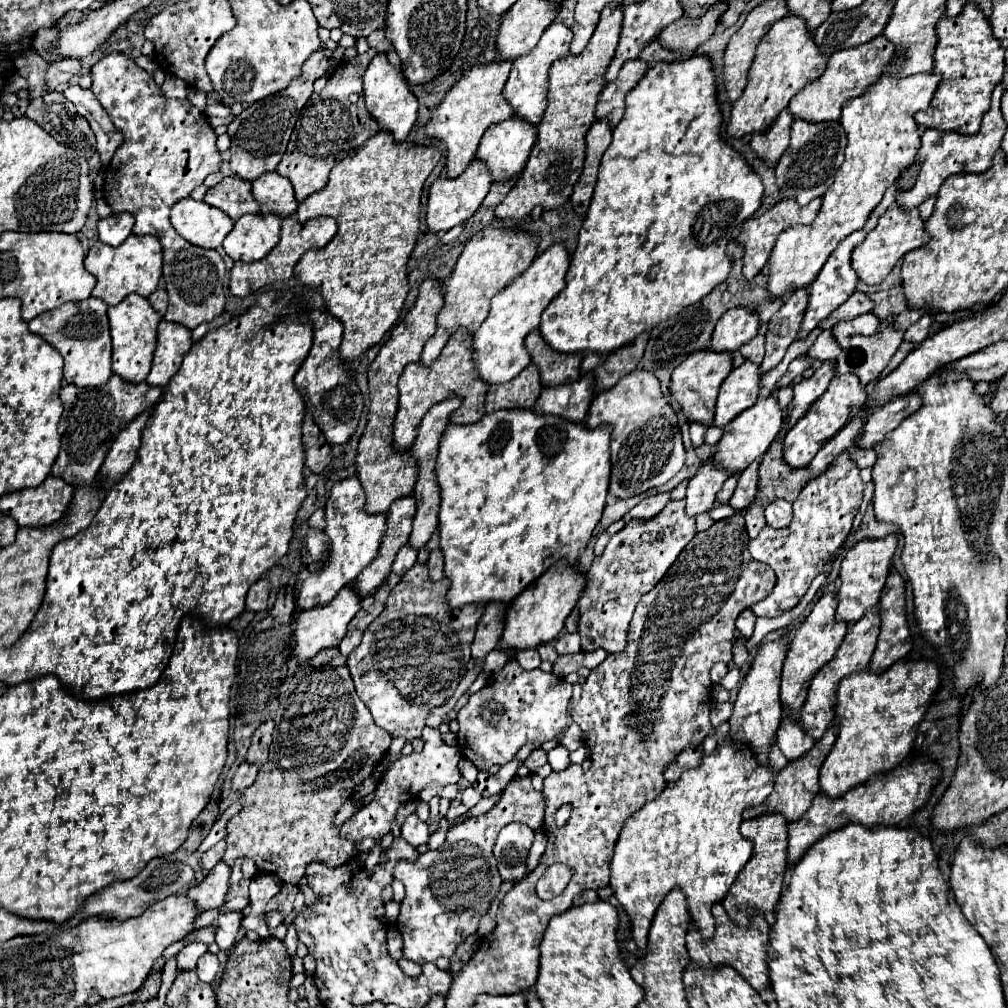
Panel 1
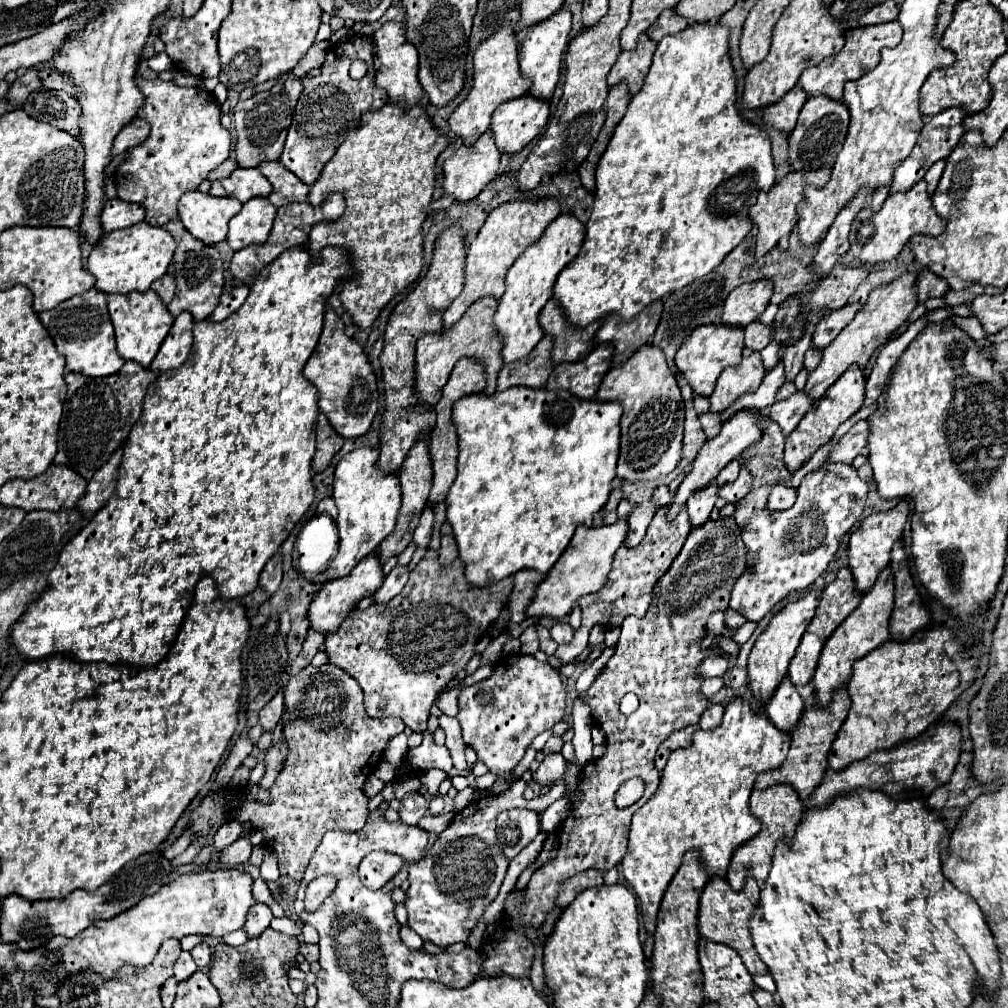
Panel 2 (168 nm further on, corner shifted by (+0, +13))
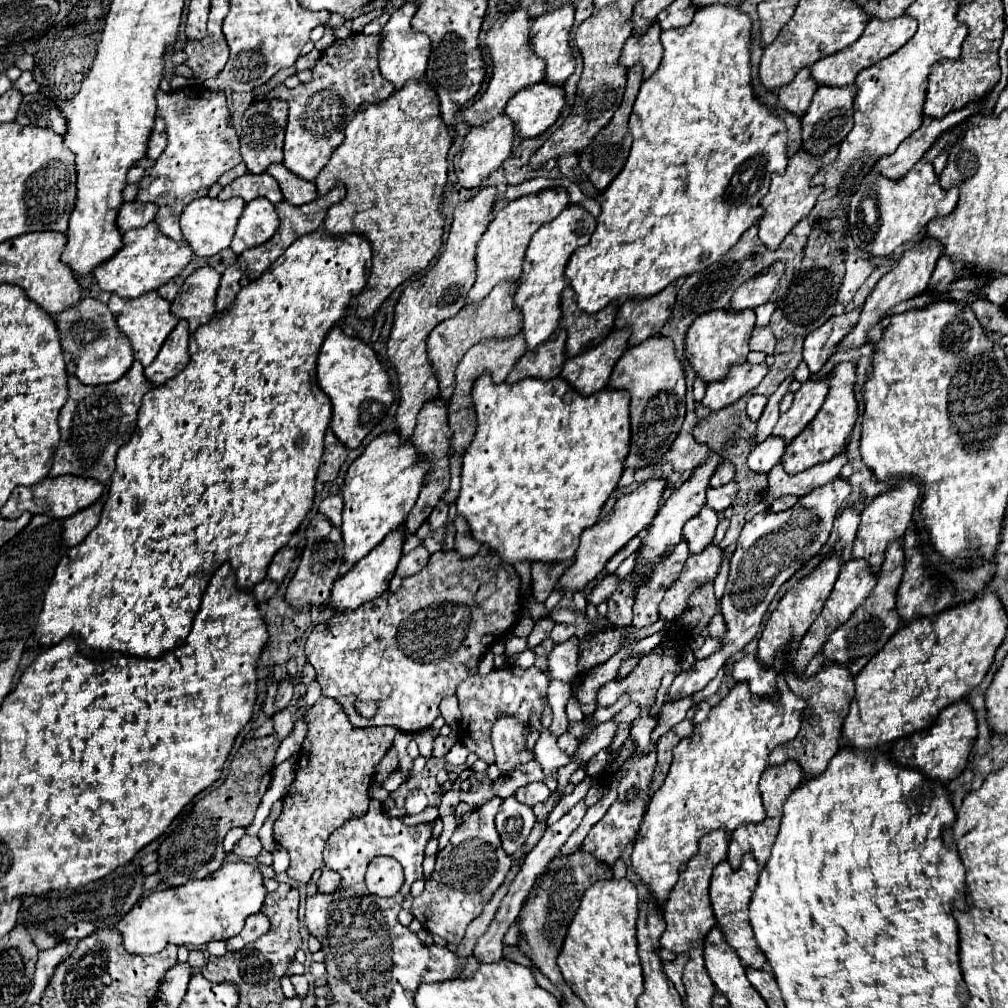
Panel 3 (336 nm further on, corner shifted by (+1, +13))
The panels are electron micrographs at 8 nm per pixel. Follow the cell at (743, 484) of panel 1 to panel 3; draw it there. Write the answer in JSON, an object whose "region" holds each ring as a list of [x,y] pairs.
{"region":[[[732,480],[732,482],[728,482],[728,484],[720,486],[720,488],[708,488],[706,504],[710,508],[714,508],[716,512],[720,512],[720,510],[732,506],[732,502],[736,498],[736,492],[738,492],[738,482],[736,480]]]}

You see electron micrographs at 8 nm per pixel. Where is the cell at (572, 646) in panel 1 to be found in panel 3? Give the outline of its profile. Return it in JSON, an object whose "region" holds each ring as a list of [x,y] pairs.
{"region":[[[556,624],[550,638],[554,640],[554,644],[560,644],[560,642],[566,642],[570,636],[574,636],[574,626],[570,624]]]}

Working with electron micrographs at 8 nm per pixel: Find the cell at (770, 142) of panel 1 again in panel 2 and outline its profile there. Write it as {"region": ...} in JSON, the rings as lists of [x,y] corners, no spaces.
{"region":[[[797,84],[779,102],[771,104],[765,110],[763,120],[767,124],[775,126],[777,130],[791,132],[795,128],[795,124],[797,124],[797,116],[799,116],[799,110],[803,108],[805,100],[807,100],[807,92]]]}

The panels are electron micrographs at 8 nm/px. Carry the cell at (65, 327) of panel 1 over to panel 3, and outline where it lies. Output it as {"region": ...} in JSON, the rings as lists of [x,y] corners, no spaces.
{"region":[[[84,298],[78,304],[54,316],[60,334],[60,344],[76,364],[76,376],[82,384],[110,384],[116,382],[134,362],[130,342],[118,332],[112,312],[96,298]]]}

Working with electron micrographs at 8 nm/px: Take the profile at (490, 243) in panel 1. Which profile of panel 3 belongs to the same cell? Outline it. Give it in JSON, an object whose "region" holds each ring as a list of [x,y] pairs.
{"region":[[[562,186],[546,188],[546,190],[540,190],[536,194],[526,194],[526,196],[520,196],[516,200],[508,202],[494,216],[488,230],[482,234],[482,238],[478,242],[478,248],[476,248],[476,282],[466,296],[466,304],[482,302],[496,284],[506,282],[506,280],[516,280],[522,272],[522,258],[524,258],[524,252],[526,252],[526,246],[528,246],[532,234],[544,222],[554,220],[568,204],[570,204],[568,194]]]}

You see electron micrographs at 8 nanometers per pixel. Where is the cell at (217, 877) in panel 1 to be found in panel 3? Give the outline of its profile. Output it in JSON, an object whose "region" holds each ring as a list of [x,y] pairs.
{"region":[[[244,836],[244,838],[240,838],[238,842],[236,842],[236,846],[234,846],[234,854],[238,856],[238,858],[254,858],[254,856],[258,856],[258,852],[262,850],[262,844],[260,844],[260,840],[258,840],[258,836]]]}

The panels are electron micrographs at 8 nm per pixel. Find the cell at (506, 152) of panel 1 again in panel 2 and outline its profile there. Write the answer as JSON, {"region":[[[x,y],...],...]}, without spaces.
{"region":[[[525,94],[521,98],[503,102],[493,112],[491,132],[501,152],[519,152],[531,142],[549,120],[549,102]]]}

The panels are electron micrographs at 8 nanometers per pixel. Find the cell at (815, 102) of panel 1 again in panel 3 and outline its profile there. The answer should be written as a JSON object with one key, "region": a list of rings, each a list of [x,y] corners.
{"region":[[[900,16],[900,18],[894,18],[894,20],[870,20],[862,32],[862,36],[848,48],[836,52],[836,54],[830,54],[822,60],[818,60],[810,72],[814,76],[814,80],[820,84],[820,86],[836,86],[836,88],[844,88],[844,86],[850,86],[854,84],[854,78],[860,70],[864,68],[870,68],[874,66],[876,62],[884,60],[886,56],[890,56],[892,52],[896,52],[900,46],[904,46],[908,42],[908,38],[914,36],[916,32],[916,22],[910,18],[910,16]]]}

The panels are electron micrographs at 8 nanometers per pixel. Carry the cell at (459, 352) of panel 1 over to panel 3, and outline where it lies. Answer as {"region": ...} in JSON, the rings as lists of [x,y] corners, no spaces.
{"region":[[[516,282],[498,284],[482,302],[478,302],[474,306],[464,306],[454,318],[440,322],[426,338],[428,360],[434,368],[434,374],[438,376],[440,398],[444,402],[450,400],[450,380],[454,378],[456,364],[462,360],[462,356],[466,354],[468,348],[472,348],[478,342],[490,340],[490,338],[502,340],[502,338],[514,338],[520,334],[520,328],[522,328],[520,314],[518,314],[518,310],[514,310],[514,304],[512,304],[514,286],[516,286]]]}

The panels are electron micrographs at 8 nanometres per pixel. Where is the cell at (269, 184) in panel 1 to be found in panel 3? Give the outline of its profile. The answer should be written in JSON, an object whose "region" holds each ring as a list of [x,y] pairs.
{"region":[[[270,164],[266,172],[280,184],[284,200],[290,204],[308,204],[318,196],[314,182],[298,178],[296,174],[286,170],[284,164]]]}

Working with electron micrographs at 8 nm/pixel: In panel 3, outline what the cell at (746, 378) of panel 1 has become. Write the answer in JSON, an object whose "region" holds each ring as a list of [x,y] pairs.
{"region":[[[744,362],[744,364],[732,366],[724,380],[708,384],[702,404],[712,412],[716,412],[738,402],[742,396],[746,396],[750,390],[754,390],[762,382],[766,372],[768,372],[766,362],[762,364]]]}

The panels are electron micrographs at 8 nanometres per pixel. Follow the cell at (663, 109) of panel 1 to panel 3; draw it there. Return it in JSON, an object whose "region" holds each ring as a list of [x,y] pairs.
{"region":[[[708,6],[708,8],[698,8],[692,22],[684,28],[674,28],[662,32],[660,40],[664,46],[664,58],[658,66],[658,70],[652,74],[652,78],[644,80],[640,86],[640,92],[634,102],[634,110],[630,114],[630,134],[632,134],[632,148],[630,156],[622,168],[622,172],[610,182],[610,186],[602,192],[602,212],[596,220],[596,230],[590,238],[590,242],[582,248],[578,248],[568,266],[566,266],[566,278],[570,280],[572,290],[576,292],[576,302],[578,308],[584,310],[586,314],[594,314],[608,306],[610,302],[626,302],[628,298],[650,298],[664,290],[668,284],[672,284],[678,278],[692,276],[694,272],[702,272],[716,260],[720,260],[738,240],[740,236],[756,224],[764,210],[760,208],[762,196],[766,196],[768,186],[770,186],[770,176],[772,174],[784,174],[788,160],[786,160],[786,126],[784,122],[772,114],[766,106],[762,106],[750,86],[750,28],[752,22],[750,18],[738,10],[736,6]]]}

